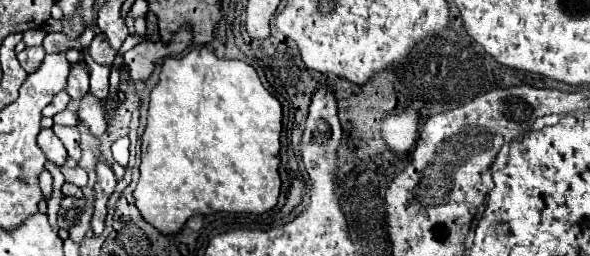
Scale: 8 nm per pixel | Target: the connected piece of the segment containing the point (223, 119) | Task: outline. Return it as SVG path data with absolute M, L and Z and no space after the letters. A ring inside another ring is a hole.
M205 46L193 48L193 50L187 52L183 58L167 58L167 60L163 62L163 66L161 66L159 84L151 90L151 102L149 102L149 112L147 112L147 128L145 128L145 132L143 132L143 138L141 138L141 140L143 140L143 144L141 144L141 152L143 152L143 156L141 156L141 166L139 166L139 170L141 170L141 178L139 178L137 188L135 188L135 192L133 192L135 206L139 208L141 216L143 216L149 224L153 224L157 230L161 230L163 234L175 234L175 232L179 232L179 230L183 228L183 224L187 222L187 218L191 218L193 214L211 214L211 212L219 212L219 210L225 210L225 212L253 212L253 214L261 214L261 212L271 210L271 208L277 204L279 190L281 190L281 180L279 180L279 172L277 172L277 168L279 168L279 134L281 134L281 120L283 120L283 112L281 112L281 104L279 104L279 100L277 100L275 96L271 96L271 94L263 88L263 84L261 84L257 72L255 72L255 68L253 68L251 64L247 64L247 62L243 62L243 60L227 60L227 58L219 58L215 52L211 52L211 50L205 48Z

